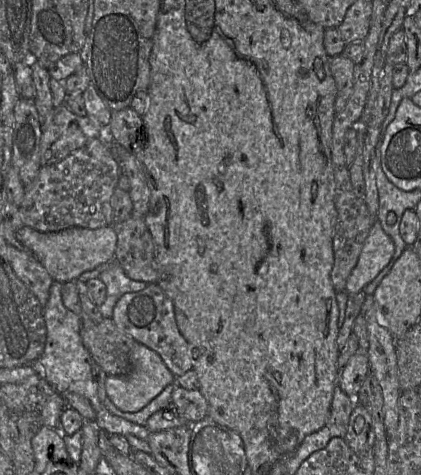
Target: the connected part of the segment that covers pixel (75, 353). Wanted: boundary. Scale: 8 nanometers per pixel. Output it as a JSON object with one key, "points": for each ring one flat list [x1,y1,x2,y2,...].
{"points":[[53,281,50,287,49,299,43,307,43,317,47,328,47,338,41,357,32,364,33,368,55,389,61,396,64,394,77,394,86,398,94,412,94,423,98,429,106,433,119,435,133,435,147,440,150,432,145,426,130,422,124,418,111,414,105,409,97,397,91,369,91,357,83,345,80,330,82,318,68,310,61,298,62,283]]}

